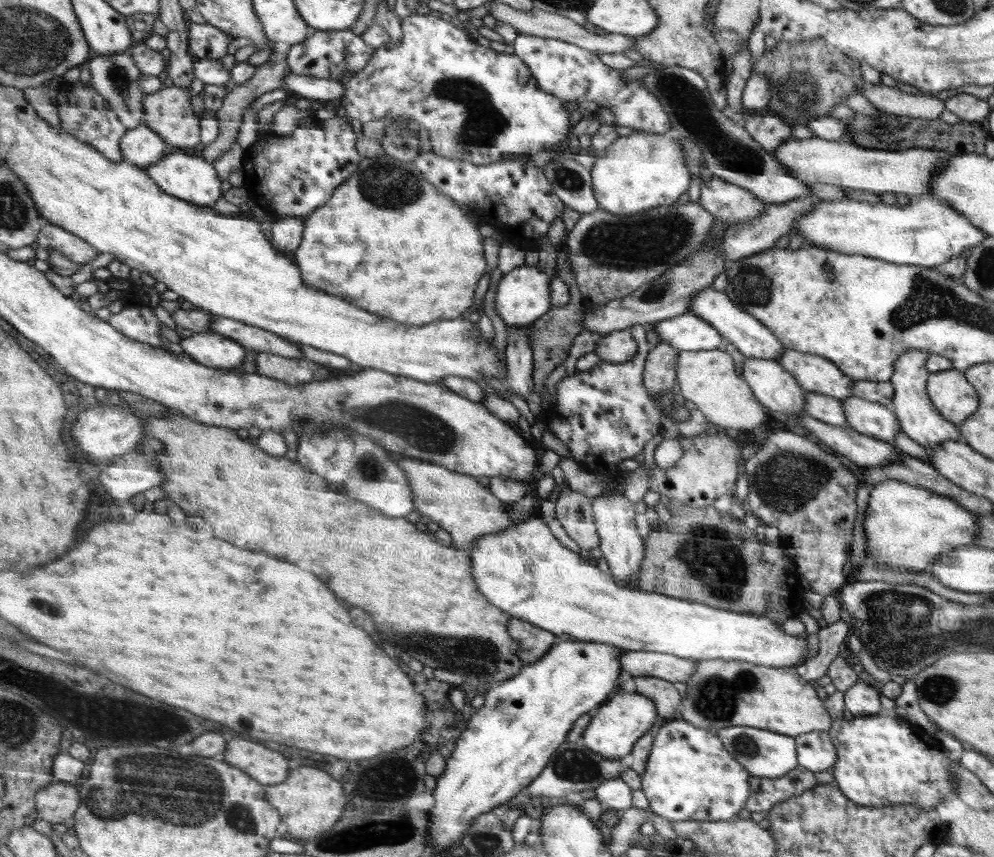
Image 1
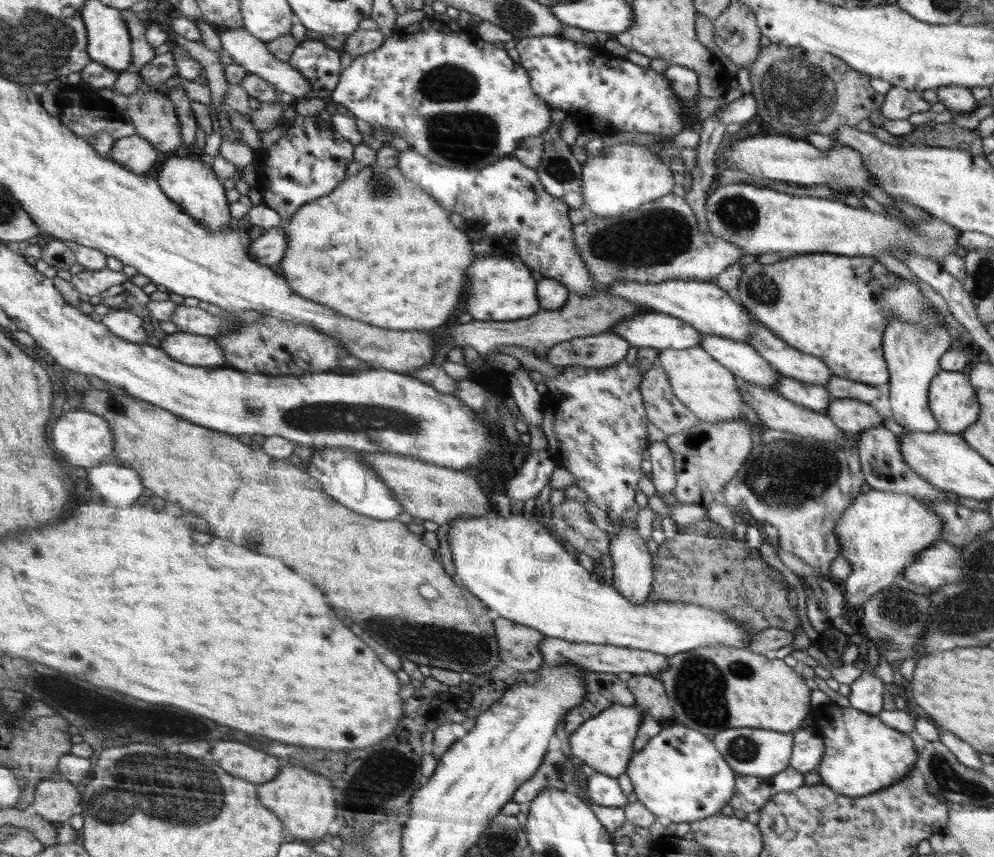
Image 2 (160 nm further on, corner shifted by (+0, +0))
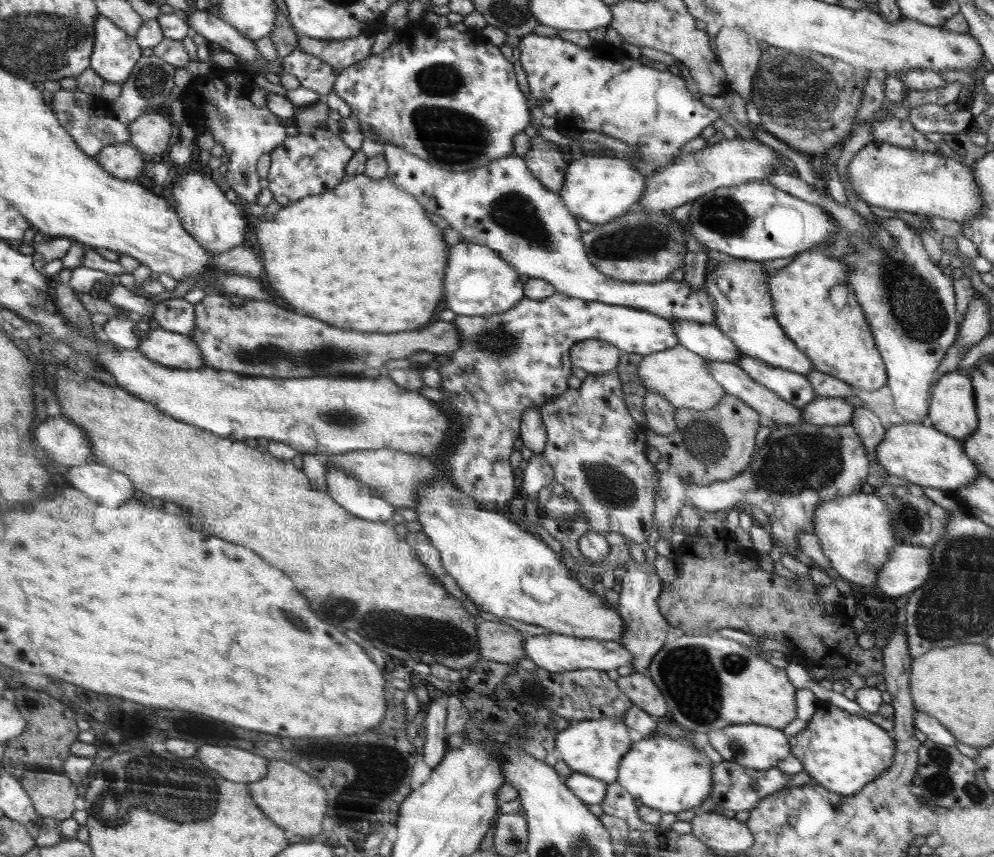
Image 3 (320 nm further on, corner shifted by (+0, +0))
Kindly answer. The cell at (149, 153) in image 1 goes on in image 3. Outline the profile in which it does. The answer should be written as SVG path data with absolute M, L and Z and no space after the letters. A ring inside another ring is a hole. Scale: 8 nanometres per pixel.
M131 142L107 146L97 159L108 172L122 180L136 179L146 166L146 154Z

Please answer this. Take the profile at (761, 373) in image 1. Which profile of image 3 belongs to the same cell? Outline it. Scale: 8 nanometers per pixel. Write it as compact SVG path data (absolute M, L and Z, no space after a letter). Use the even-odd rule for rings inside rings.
M671 319L679 344L711 361L736 363L742 352L715 324Z

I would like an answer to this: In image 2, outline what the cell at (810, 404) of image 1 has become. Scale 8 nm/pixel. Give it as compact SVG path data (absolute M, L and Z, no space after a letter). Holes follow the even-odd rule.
M782 373L777 376L775 390L787 400L820 414L824 414L834 400L822 385L802 382Z

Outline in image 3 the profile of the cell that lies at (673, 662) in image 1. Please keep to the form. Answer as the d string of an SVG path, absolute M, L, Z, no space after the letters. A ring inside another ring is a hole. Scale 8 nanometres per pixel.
M558 633L527 636L523 647L527 652L527 657L536 666L558 673L585 668L595 668L608 672L608 670L616 670L620 666L628 666L632 660L630 649L624 648L618 641L578 638Z

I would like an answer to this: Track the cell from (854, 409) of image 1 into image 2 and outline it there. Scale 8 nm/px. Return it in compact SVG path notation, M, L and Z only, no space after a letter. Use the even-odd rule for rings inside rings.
M834 399L824 416L846 433L862 434L864 430L884 426L884 416L870 404L855 399Z

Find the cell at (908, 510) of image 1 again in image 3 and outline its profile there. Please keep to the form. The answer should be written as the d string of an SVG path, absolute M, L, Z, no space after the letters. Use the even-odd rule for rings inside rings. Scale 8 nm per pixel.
M874 493L839 496L820 503L815 508L814 535L820 542L823 555L831 562L831 572L856 585L878 584L880 567L890 558L890 550L900 543L892 531L887 504Z

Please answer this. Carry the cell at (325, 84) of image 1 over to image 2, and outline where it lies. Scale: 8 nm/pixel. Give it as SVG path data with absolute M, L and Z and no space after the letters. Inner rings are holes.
M244 28L237 29L218 29L222 49L227 52L232 59L240 66L246 68L247 72L252 72L269 82L273 87L282 92L289 92L297 96L299 100L307 98L310 92L310 83L287 62L276 62L274 56L268 52L267 43L256 38Z

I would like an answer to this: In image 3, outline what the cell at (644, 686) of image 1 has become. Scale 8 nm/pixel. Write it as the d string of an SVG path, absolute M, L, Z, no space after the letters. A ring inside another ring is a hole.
M632 673L628 676L620 676L617 687L644 712L659 719L668 718L667 704L663 694L648 675Z

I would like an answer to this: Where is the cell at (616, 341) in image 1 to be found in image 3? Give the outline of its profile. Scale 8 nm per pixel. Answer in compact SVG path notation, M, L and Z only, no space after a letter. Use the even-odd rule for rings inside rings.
M588 339L571 348L571 363L587 373L614 371L618 366L620 349L605 340Z

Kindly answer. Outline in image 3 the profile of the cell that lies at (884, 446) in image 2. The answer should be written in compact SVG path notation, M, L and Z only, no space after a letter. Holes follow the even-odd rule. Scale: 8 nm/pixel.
M860 406L854 409L854 414L850 420L850 425L854 428L856 436L864 443L866 448L866 456L868 462L872 464L872 472L876 476L888 476L886 469L880 465L880 461L876 459L877 446L884 440L887 430L884 429L880 420L874 415L872 410Z

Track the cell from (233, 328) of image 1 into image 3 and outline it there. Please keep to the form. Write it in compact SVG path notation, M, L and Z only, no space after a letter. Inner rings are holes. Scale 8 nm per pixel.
M185 297L160 301L152 314L160 328L190 335L195 331L197 312L195 304Z

